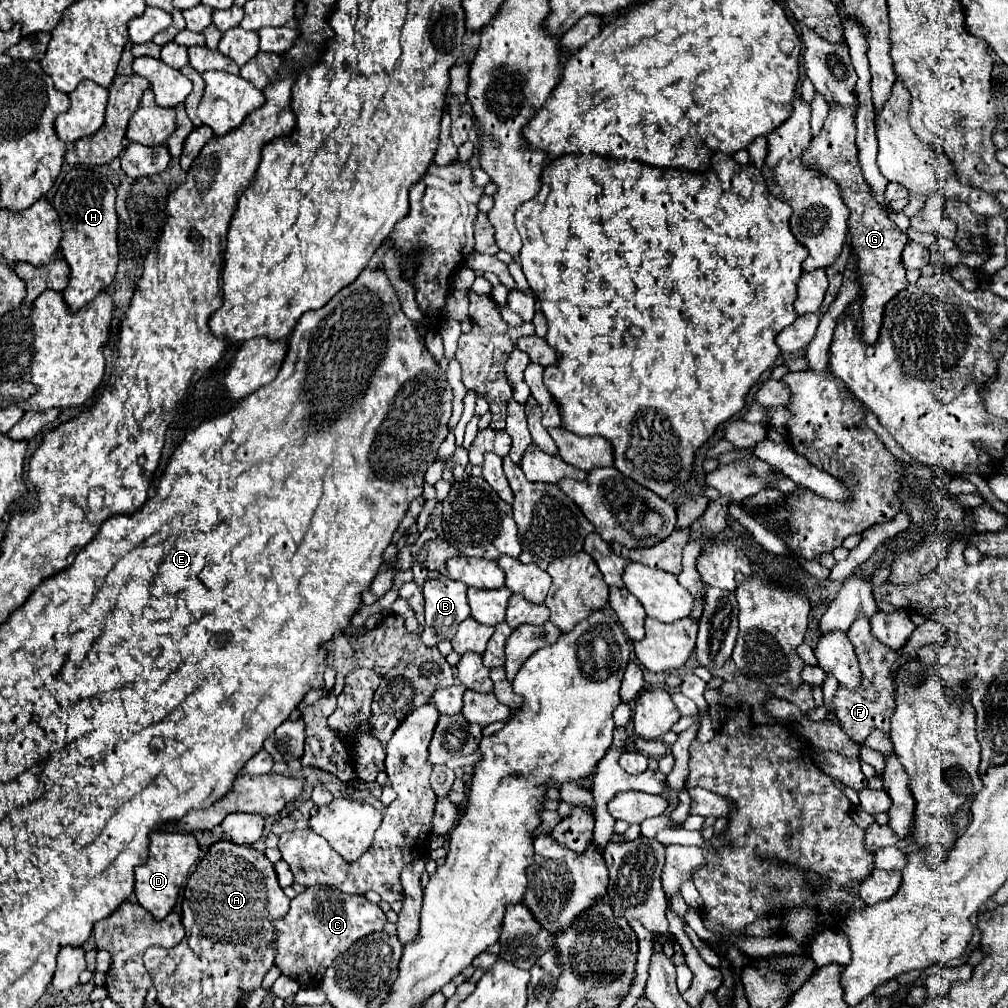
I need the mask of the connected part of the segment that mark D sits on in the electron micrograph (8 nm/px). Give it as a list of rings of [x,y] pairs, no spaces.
[[[151,832],[149,834],[149,858],[135,873],[135,895],[139,904],[149,910],[157,920],[165,918],[175,906],[179,892],[191,874],[191,866],[199,860],[199,842],[193,834],[185,832]]]

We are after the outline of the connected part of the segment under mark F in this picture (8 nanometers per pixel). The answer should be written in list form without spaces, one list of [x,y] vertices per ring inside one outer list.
[[[857,618],[851,628],[849,628],[849,638],[851,644],[855,648],[855,654],[859,658],[859,668],[861,668],[861,684],[859,690],[851,692],[845,686],[837,688],[837,694],[833,698],[833,708],[835,708],[835,716],[843,728],[843,732],[863,744],[865,738],[873,732],[873,730],[881,730],[887,732],[891,730],[889,726],[889,718],[895,710],[895,700],[893,700],[893,676],[891,676],[891,666],[897,660],[897,652],[889,650],[885,644],[881,644],[873,634],[871,634],[871,626],[869,626],[869,618]]]

